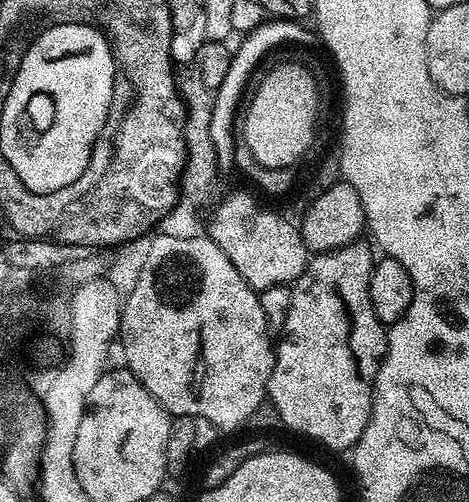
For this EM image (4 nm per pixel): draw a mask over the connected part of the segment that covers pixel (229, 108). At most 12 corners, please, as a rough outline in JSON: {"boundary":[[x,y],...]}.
{"boundary":[[270,18],[233,53],[211,120],[219,173],[233,173],[234,111],[265,52],[302,40],[301,23]]}

